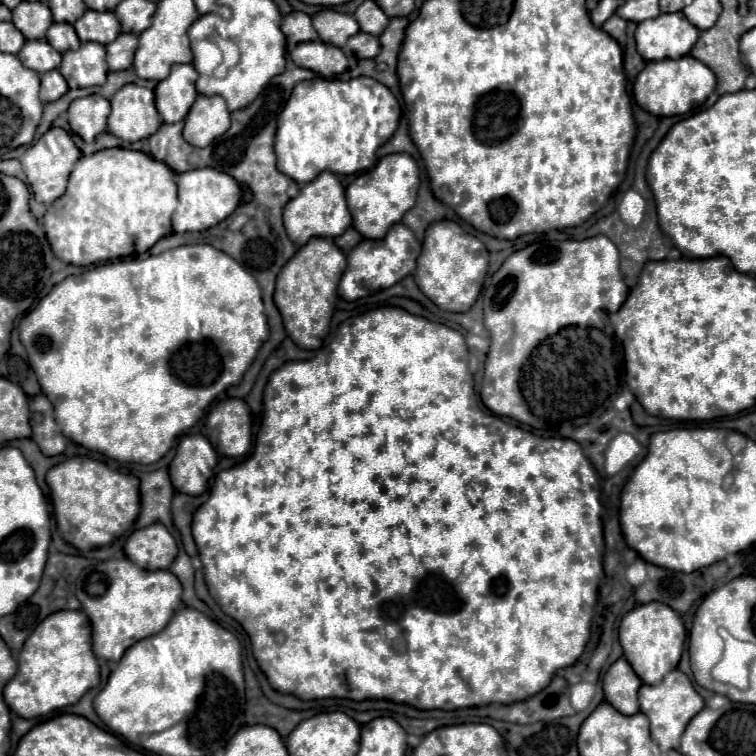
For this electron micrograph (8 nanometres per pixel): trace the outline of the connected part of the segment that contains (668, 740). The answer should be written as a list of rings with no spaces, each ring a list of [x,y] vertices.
[[[678,669],[670,671],[658,685],[642,685],[638,701],[640,701],[640,711],[650,719],[650,735],[662,751],[678,749],[686,725],[698,711],[704,709],[702,697],[696,693],[690,679]]]

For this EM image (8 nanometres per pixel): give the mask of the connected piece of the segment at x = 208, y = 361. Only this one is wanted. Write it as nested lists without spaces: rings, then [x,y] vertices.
[[[204,243],[182,245],[176,249],[168,249],[160,255],[150,255],[146,259],[104,263],[80,275],[70,275],[20,319],[18,331],[20,331],[20,341],[28,353],[28,361],[42,387],[42,393],[54,405],[56,423],[60,425],[62,433],[90,451],[98,451],[120,463],[142,463],[142,465],[150,465],[162,459],[178,443],[178,439],[204,415],[208,405],[220,393],[224,393],[228,387],[238,385],[242,381],[244,371],[254,361],[258,349],[268,339],[268,323],[264,315],[260,287],[254,275],[250,275],[238,261],[234,261],[224,251],[218,251],[212,245]]]

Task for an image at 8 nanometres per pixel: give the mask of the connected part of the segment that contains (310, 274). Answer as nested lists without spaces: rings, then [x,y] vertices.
[[[320,237],[310,239],[282,267],[278,281],[276,281],[274,305],[278,307],[282,315],[286,333],[300,349],[322,347],[322,341],[330,329],[330,319],[332,319],[334,303],[336,303],[336,285],[344,269],[346,269],[344,253],[334,245],[334,241],[320,239]]]

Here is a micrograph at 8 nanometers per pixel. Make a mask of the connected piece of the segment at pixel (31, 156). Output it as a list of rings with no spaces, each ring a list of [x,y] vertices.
[[[52,127],[36,143],[32,143],[24,151],[20,161],[22,161],[22,169],[26,173],[28,185],[32,187],[34,199],[44,203],[44,205],[52,205],[58,197],[62,197],[64,191],[66,191],[68,175],[70,175],[70,171],[72,171],[72,167],[78,159],[80,159],[80,149],[74,145],[74,141],[70,139],[70,135],[64,129]]]

